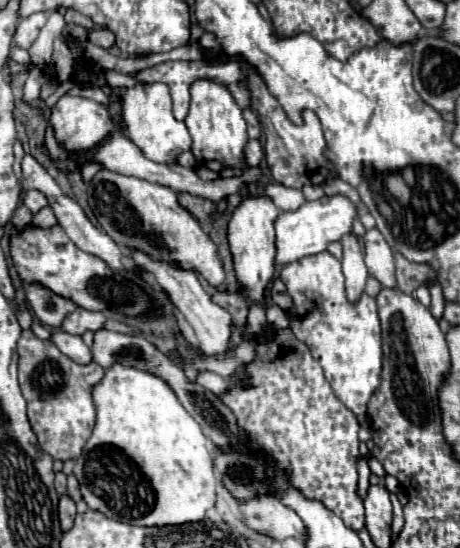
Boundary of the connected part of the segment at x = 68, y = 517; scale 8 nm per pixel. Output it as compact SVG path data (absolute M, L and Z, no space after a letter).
M62 495L60 497L60 511L58 511L58 515L60 515L62 531L70 529L72 523L74 523L74 517L76 517L76 505L74 505L70 495Z

